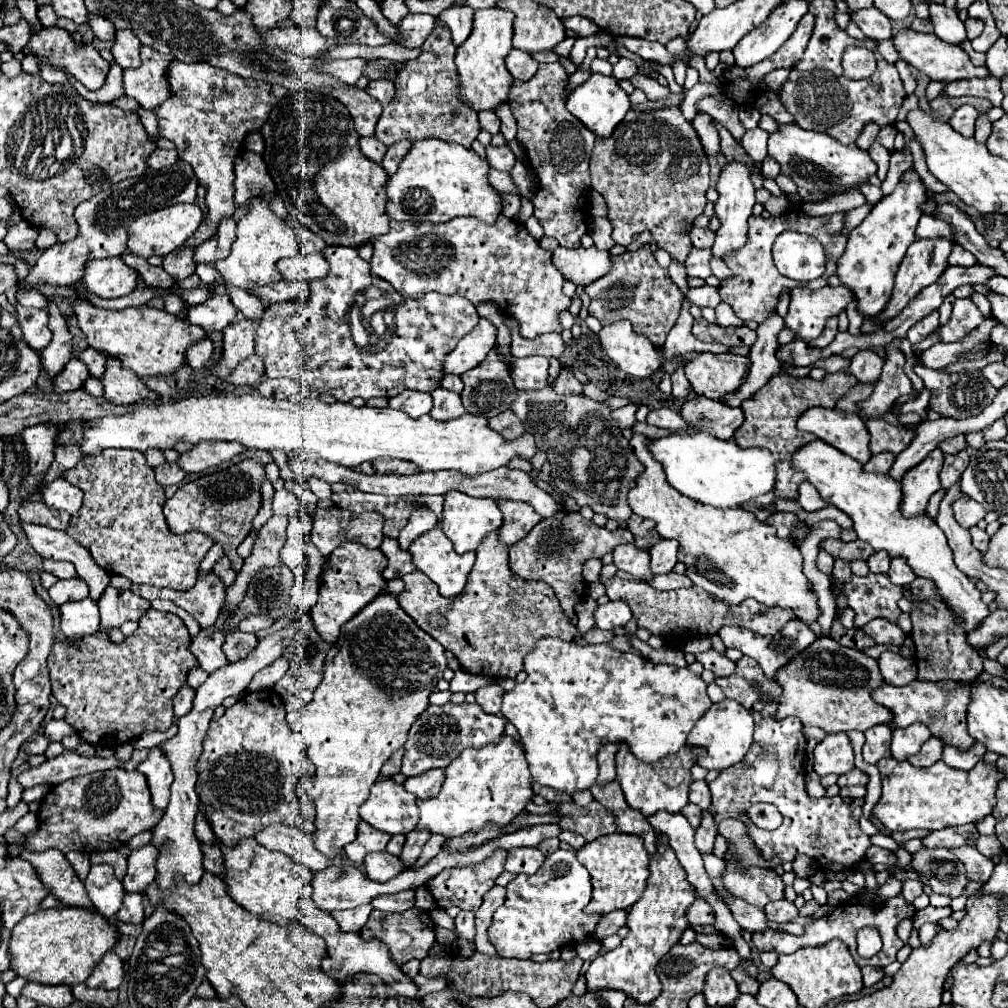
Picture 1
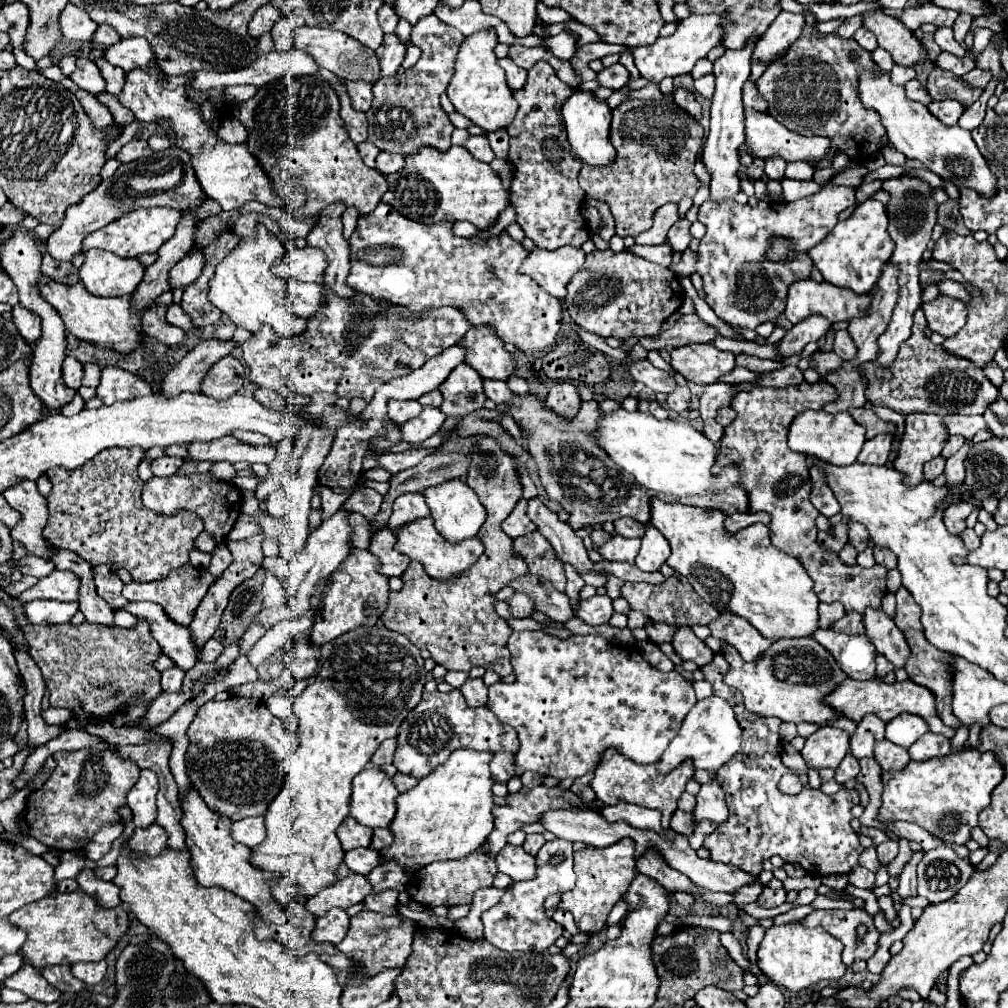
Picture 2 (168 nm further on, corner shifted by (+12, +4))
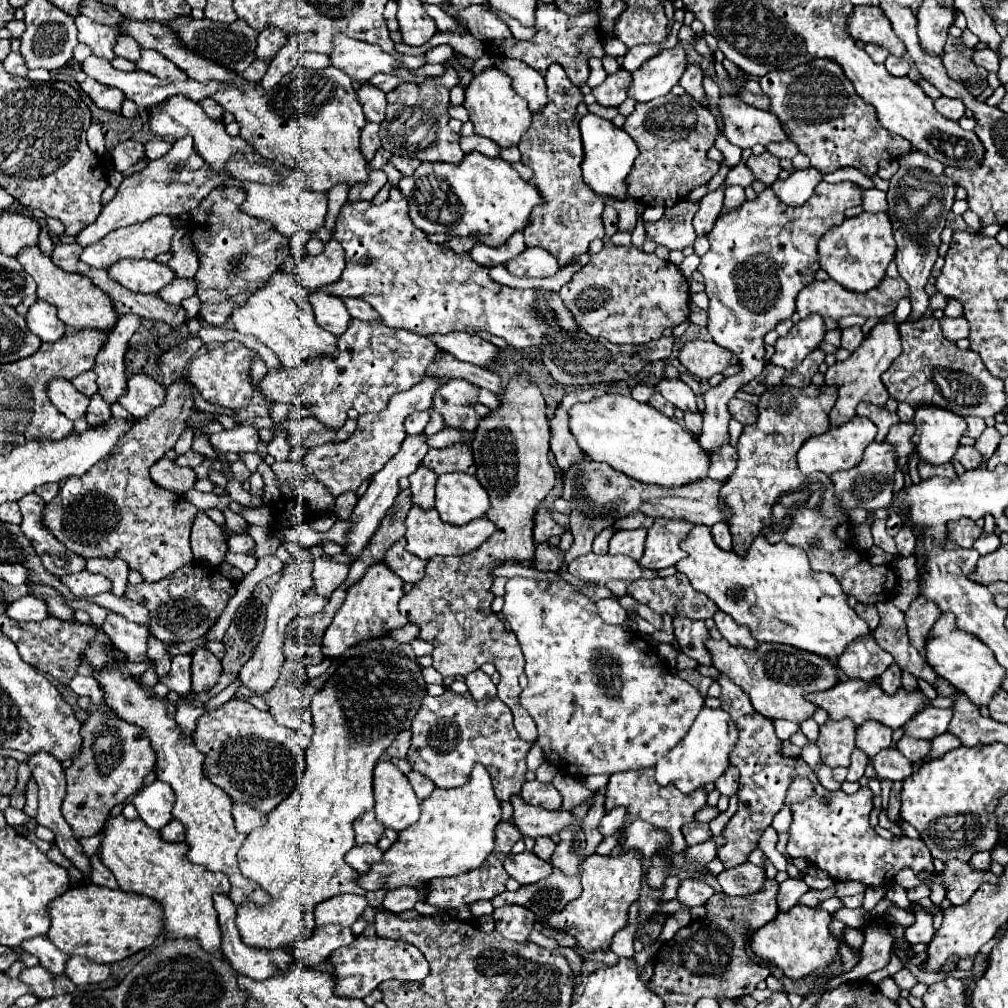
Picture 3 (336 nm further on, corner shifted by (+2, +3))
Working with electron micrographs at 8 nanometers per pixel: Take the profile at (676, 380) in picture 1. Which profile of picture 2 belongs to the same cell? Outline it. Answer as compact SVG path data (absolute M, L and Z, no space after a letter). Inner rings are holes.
M676 386L676 390L668 394L666 402L668 402L668 406L670 406L672 410L676 410L676 412L686 412L686 410L690 408L690 390L684 388L684 386Z

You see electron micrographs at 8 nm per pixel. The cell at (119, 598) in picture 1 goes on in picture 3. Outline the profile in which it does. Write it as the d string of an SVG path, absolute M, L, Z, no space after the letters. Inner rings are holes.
M98 557L98 559L88 559L86 569L90 573L100 573L112 581L112 593L118 597L124 597L124 587L128 583L128 565L122 559L108 559L108 557Z

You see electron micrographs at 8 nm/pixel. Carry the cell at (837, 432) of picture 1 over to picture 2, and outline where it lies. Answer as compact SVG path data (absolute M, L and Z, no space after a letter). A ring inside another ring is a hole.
M804 410L800 412L790 428L788 428L788 446L794 452L802 452L806 456L816 456L824 462L838 464L838 466L848 466L856 462L856 456L862 450L864 444L864 430L850 418L848 412L838 412L838 414L828 414L824 410Z

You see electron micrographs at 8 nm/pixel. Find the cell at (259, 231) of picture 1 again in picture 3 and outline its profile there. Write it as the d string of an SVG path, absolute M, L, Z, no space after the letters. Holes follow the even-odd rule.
M276 271L276 275L268 279L264 289L260 289L244 305L240 305L232 313L232 321L238 333L254 335L266 347L270 347L284 369L298 369L316 357L330 355L336 351L336 337L324 331L314 321L314 311L306 289L296 283L294 277L282 271Z

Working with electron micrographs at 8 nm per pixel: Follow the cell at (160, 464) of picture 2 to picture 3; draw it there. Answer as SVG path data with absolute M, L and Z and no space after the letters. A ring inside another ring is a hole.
M188 451L188 453L176 457L176 465L180 465L180 467L196 467L202 461L204 461L204 455L200 455L196 451Z

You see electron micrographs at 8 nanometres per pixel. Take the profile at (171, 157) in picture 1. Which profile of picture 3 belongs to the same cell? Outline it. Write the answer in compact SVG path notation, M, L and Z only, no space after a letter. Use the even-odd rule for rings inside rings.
M124 141L110 151L110 157L112 157L112 165L116 171L126 171L138 159L144 157L144 145L136 141Z

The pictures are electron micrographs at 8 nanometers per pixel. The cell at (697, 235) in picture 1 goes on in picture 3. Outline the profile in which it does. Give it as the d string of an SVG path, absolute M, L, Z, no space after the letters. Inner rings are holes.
M682 199L676 207L670 207L664 217L656 223L644 223L646 239L656 245L664 245L666 249L686 249L694 245L696 233L692 227L692 219L698 211L698 201Z

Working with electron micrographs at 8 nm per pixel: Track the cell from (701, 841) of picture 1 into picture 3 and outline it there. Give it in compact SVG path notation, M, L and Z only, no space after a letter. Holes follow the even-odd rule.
M728 765L728 769L720 775L720 779L716 779L716 789L722 793L722 795L732 795L738 791L738 771L734 765Z

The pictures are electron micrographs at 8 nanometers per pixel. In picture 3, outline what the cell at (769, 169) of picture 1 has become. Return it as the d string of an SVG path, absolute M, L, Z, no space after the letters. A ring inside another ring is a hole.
M764 151L762 155L752 155L748 159L748 167L756 179L764 181L764 185L772 185L778 179L778 173L782 171L778 159L768 151Z

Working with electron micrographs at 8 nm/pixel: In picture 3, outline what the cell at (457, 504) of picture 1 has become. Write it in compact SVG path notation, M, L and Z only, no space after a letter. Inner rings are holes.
M446 473L436 483L436 511L450 525L464 525L488 511L490 499L476 477L468 473Z

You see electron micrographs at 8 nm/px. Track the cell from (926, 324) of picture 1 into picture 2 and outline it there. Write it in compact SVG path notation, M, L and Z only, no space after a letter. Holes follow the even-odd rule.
M922 308L914 314L912 334L900 344L898 356L890 368L882 368L876 362L860 366L862 376L868 380L866 396L874 406L886 406L900 414L926 412L926 414L984 414L986 406L996 400L998 388L984 376L984 372L970 360L946 354L942 346L932 344L924 336L926 318Z

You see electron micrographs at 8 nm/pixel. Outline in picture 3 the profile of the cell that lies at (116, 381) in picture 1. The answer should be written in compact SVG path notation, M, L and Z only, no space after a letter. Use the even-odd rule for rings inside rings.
M132 375L128 379L128 393L118 403L128 409L136 419L146 417L150 411L160 407L166 399L166 389L148 375Z

